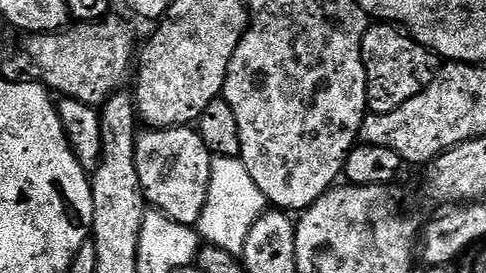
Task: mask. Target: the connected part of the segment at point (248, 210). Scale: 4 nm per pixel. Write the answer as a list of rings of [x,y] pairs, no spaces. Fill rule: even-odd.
[[[216,156],[211,161],[209,194],[205,198],[203,213],[199,216],[197,231],[207,244],[239,256],[253,222],[263,216],[267,207],[267,200],[261,190],[257,190],[257,182],[249,178],[249,170],[245,170],[243,161],[233,156]]]

